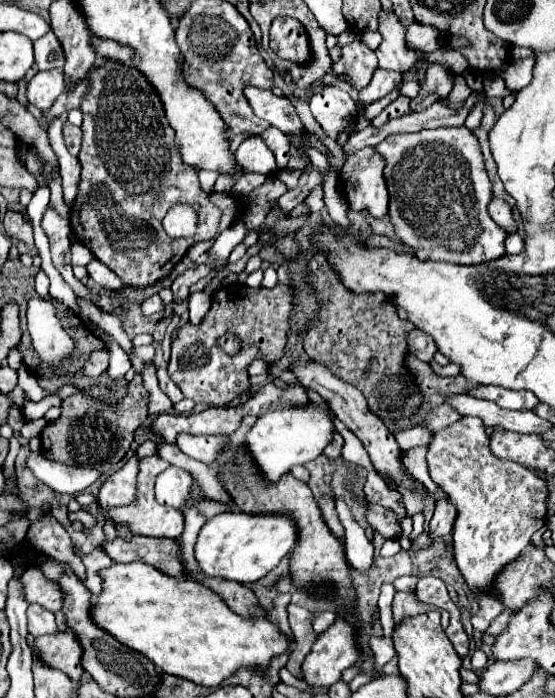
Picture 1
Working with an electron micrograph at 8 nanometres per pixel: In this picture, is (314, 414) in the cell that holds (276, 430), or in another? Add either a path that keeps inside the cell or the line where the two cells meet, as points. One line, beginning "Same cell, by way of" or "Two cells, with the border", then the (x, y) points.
Same cell, by way of (281, 432)

